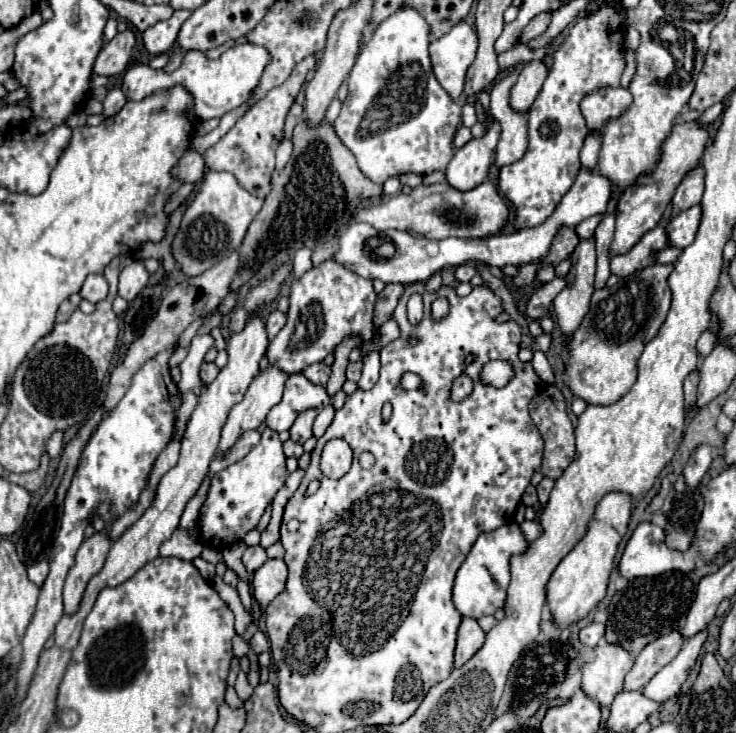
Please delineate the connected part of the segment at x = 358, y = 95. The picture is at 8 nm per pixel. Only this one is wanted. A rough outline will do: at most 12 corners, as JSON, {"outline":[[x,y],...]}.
{"outline":[[412,6],[380,22],[334,130],[376,184],[444,170],[462,106]]}

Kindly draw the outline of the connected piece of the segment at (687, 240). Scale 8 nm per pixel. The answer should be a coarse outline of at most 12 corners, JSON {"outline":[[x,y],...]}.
{"outline":[[700,206],[676,214],[668,226],[668,244],[692,244],[700,226]]}

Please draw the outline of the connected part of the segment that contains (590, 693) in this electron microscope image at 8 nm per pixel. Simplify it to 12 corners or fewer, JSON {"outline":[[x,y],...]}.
{"outline":[[616,644],[596,646],[582,666],[582,690],[610,706],[634,656]]}

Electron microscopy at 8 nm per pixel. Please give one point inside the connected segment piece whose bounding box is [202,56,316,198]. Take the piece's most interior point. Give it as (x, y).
(247, 150)

